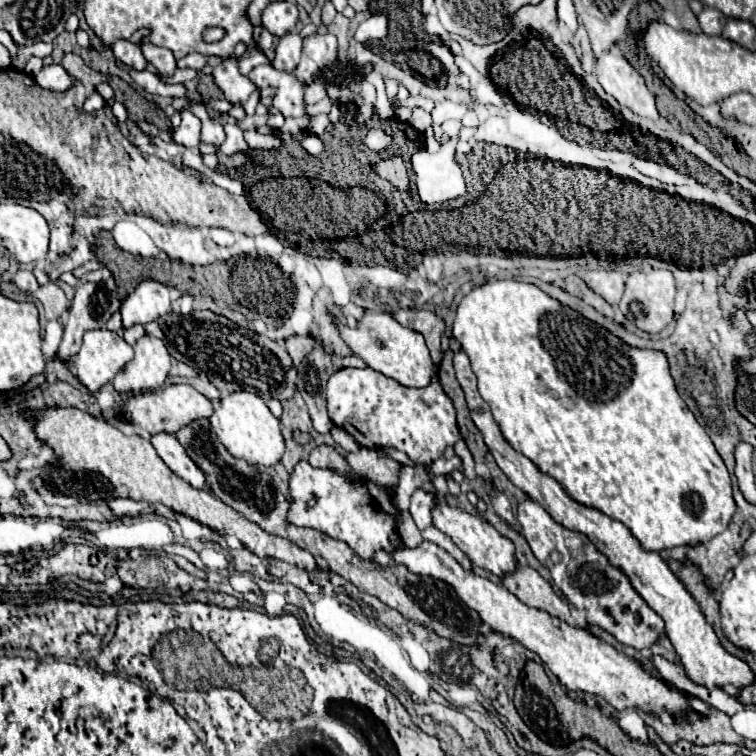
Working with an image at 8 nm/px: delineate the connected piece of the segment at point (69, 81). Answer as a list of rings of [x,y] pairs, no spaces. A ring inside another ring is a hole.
[[[52,64],[52,66],[44,66],[36,76],[34,76],[36,84],[40,84],[42,88],[54,90],[54,92],[66,92],[68,88],[74,88],[74,76],[70,76],[66,72],[64,66],[60,64]]]

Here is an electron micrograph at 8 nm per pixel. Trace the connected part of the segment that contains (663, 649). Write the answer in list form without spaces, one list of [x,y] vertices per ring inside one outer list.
[[[662,636],[662,638],[652,646],[652,652],[658,654],[658,656],[662,656],[662,658],[666,658],[666,660],[670,660],[670,662],[674,662],[674,658],[676,658],[674,646],[670,644],[670,640],[668,640],[666,636]]]

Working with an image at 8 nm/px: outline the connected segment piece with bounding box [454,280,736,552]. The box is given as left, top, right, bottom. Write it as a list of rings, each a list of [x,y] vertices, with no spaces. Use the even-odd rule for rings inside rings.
[[[516,280],[488,282],[480,288],[474,288],[468,296],[464,296],[464,300],[458,306],[456,320],[454,320],[454,338],[460,342],[462,350],[470,358],[472,372],[478,378],[478,392],[488,402],[492,416],[494,416],[496,424],[500,426],[500,432],[506,438],[506,442],[516,452],[530,458],[538,466],[540,472],[552,476],[572,500],[576,500],[582,506],[596,508],[602,514],[622,522],[624,526],[628,526],[632,530],[632,534],[640,540],[640,544],[646,550],[654,550],[654,552],[664,550],[664,548],[672,548],[672,546],[684,546],[684,544],[692,546],[692,544],[708,542],[716,534],[724,532],[724,528],[728,528],[728,524],[736,512],[736,502],[732,498],[730,474],[728,474],[720,454],[716,452],[710,436],[696,422],[694,414],[688,410],[684,400],[678,396],[664,352],[632,348],[632,346],[624,344],[620,338],[612,336],[602,326],[586,320],[584,316],[580,316],[572,308],[562,306],[558,300],[544,294],[534,284],[516,282]]]

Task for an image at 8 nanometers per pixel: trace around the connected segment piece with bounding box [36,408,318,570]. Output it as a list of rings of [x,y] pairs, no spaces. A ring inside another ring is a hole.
[[[46,408],[36,416],[36,436],[60,456],[60,462],[52,466],[54,482],[50,484],[50,488],[54,490],[60,490],[64,494],[76,494],[88,500],[134,498],[146,500],[150,504],[164,504],[166,508],[184,514],[212,530],[222,530],[224,534],[238,536],[240,542],[260,558],[276,558],[304,570],[318,568],[310,552],[298,548],[286,538],[264,532],[258,524],[250,522],[246,516],[226,506],[214,494],[196,490],[188,482],[174,476],[170,468],[158,458],[154,446],[136,434],[126,436],[118,428],[110,426],[106,420],[94,418],[78,408]]]

